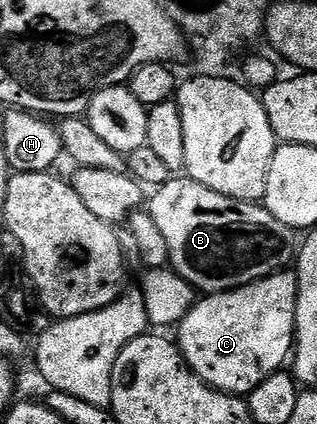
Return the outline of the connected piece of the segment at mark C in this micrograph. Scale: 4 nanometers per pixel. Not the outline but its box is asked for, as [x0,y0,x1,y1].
[176,269,298,397]

